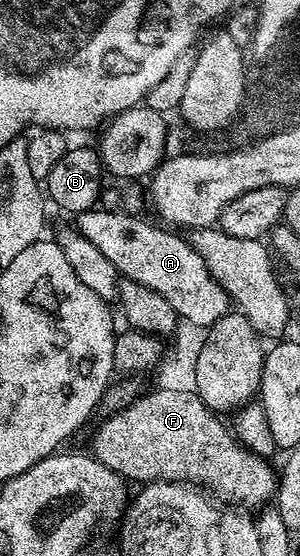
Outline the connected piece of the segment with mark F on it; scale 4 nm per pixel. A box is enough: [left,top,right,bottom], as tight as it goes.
[90,387,278,508]

